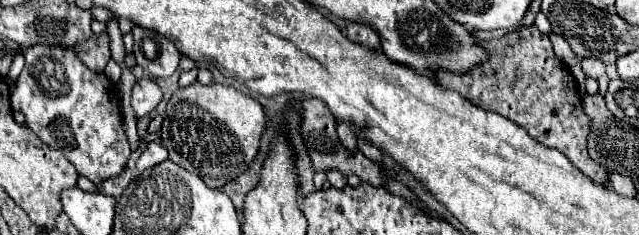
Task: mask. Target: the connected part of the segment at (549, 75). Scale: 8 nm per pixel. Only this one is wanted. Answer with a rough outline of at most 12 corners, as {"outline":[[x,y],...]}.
{"outline":[[531,25],[479,41],[445,89],[515,121],[591,181],[591,119],[549,37]]}

